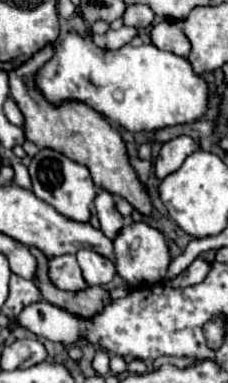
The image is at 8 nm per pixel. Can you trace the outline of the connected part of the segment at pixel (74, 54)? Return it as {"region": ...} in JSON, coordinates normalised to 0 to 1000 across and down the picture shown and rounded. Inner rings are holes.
{"region":[[[294,89],[285,104],[241,120],[232,151],[154,193],[154,230],[224,272],[364,266],[566,345],[671,345],[732,329],[855,319],[908,287],[908,219],[838,183],[838,167],[811,151],[697,131],[671,115],[627,115],[610,125],[548,115],[522,131],[452,131],[417,120],[399,99],[346,89]]]}

